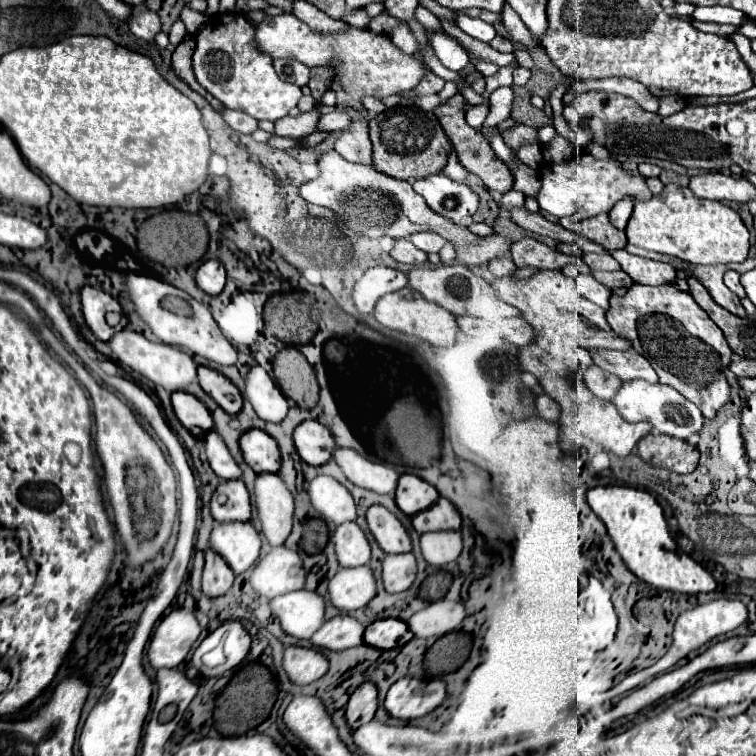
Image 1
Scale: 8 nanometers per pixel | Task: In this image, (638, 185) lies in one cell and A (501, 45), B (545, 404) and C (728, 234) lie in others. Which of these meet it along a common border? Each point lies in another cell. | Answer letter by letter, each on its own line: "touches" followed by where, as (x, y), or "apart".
A: apart
B: apart
C: touches (644, 200)

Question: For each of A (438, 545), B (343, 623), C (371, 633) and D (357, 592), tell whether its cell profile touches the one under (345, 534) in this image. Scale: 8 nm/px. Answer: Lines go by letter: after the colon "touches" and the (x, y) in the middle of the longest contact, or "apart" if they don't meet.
A: apart
B: apart
C: apart
D: touches (354, 566)

